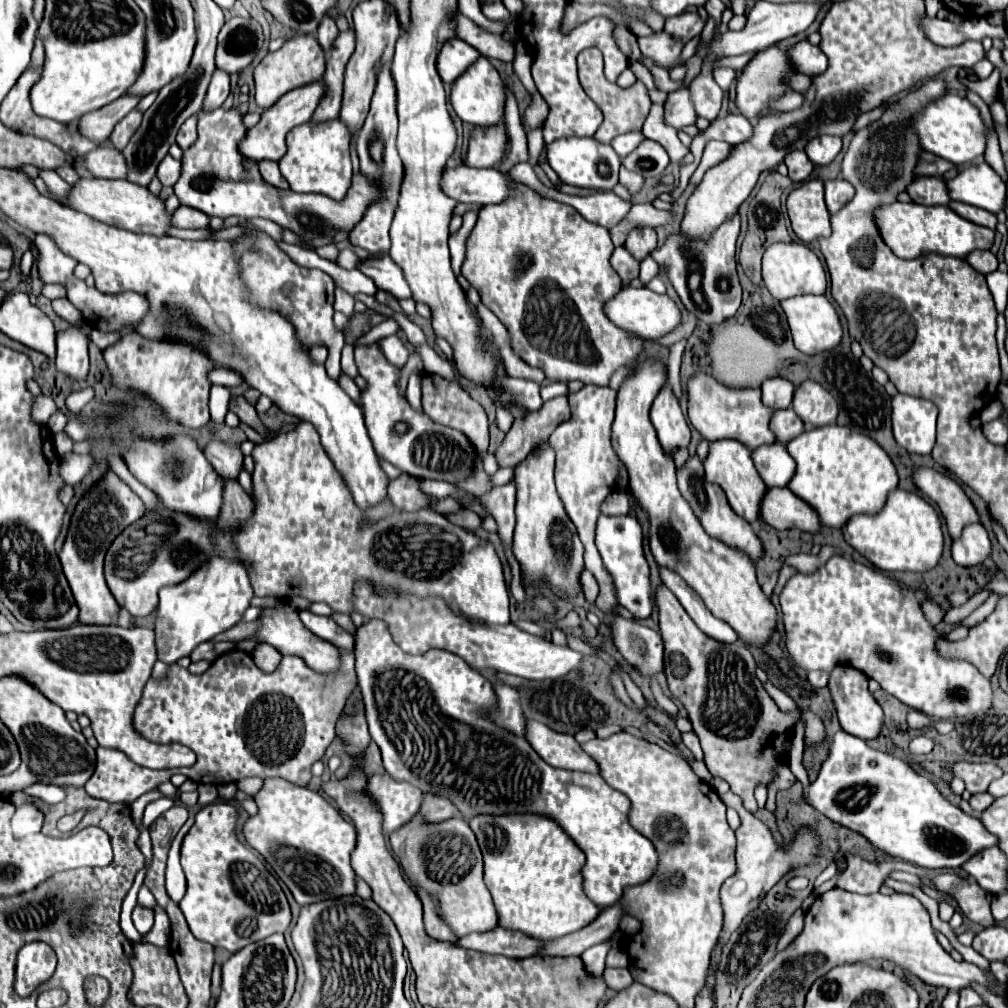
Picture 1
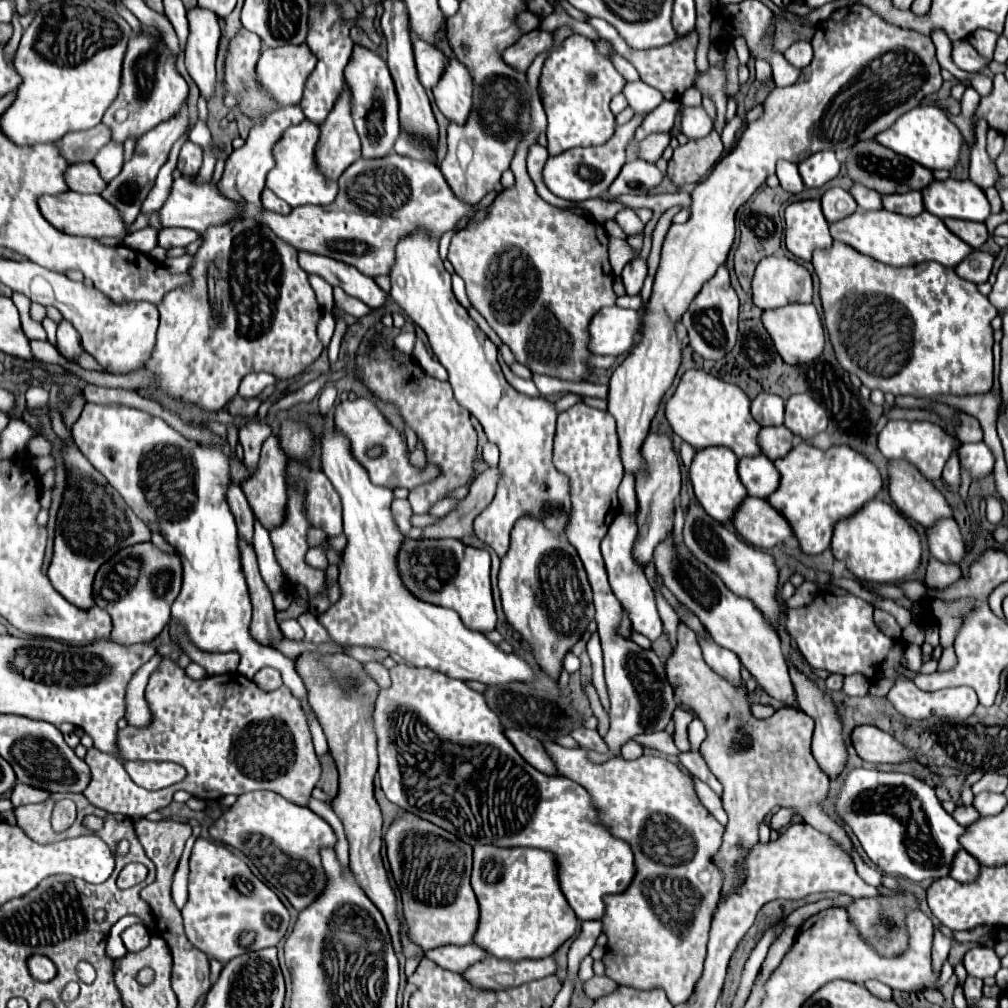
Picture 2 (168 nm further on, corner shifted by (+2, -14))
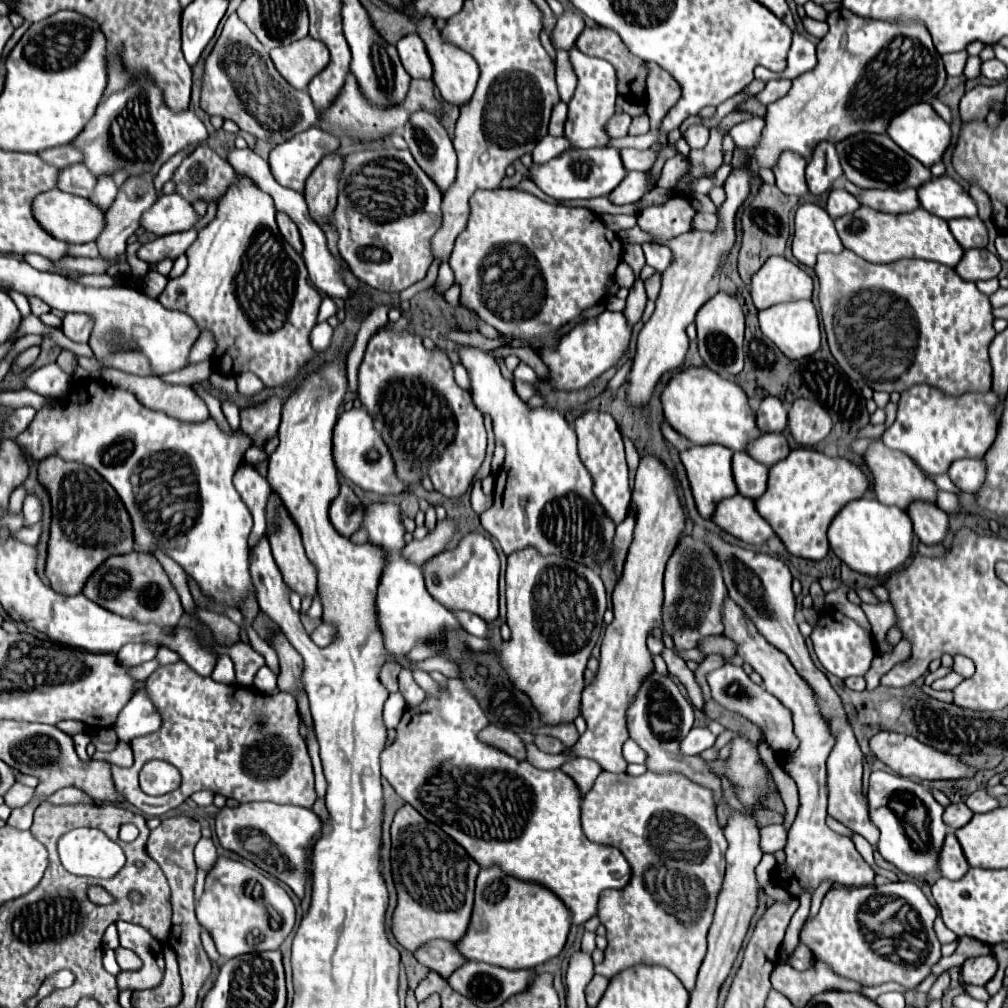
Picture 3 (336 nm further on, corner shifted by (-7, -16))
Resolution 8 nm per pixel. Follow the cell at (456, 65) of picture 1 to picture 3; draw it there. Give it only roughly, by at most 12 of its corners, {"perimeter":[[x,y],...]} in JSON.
{"perimeter":[[417,34],[397,42],[411,78],[431,78],[431,60]]}

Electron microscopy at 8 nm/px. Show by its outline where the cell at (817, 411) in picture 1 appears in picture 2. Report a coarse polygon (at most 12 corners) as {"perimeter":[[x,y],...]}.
{"perimeter":[[808,394],[786,402],[786,428],[804,440],[828,426]]}

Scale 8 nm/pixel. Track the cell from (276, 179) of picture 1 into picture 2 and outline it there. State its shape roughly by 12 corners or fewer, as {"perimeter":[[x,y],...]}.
{"perimeter":[[270,188],[262,192],[262,204],[280,214],[292,208],[282,202]]}

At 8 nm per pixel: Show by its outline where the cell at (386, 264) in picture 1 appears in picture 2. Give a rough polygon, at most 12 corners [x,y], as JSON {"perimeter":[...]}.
{"perimeter":[[298,252],[298,264],[332,286],[382,308],[388,294],[366,274],[334,258]]}

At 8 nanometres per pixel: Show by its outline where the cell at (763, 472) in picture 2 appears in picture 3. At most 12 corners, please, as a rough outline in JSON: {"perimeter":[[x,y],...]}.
{"perimeter":[[735,452],[739,494],[755,500],[767,490],[769,468]]}

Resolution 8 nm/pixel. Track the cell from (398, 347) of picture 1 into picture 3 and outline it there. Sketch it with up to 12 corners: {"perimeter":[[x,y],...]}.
{"perimeter":[[327,322],[317,324],[309,334],[315,350],[331,346],[333,328]]}

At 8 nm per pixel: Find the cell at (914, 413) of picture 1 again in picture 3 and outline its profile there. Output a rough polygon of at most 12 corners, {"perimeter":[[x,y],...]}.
{"perimeter":[[993,390],[901,392],[887,448],[925,472],[985,456]]}

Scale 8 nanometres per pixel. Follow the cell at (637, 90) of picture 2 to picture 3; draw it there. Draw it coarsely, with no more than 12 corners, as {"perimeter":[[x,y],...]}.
{"perimeter":[[643,112],[633,118],[629,134],[639,136],[649,132],[649,116]]}

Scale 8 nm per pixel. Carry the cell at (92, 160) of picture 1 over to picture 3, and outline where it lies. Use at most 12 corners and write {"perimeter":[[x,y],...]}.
{"perimeter":[[83,164],[59,170],[57,188],[89,198],[97,178]]}

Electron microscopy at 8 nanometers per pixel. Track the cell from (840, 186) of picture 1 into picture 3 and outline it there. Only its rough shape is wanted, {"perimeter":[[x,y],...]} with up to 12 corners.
{"perimeter":[[843,188],[829,192],[825,210],[833,220],[859,208]]}

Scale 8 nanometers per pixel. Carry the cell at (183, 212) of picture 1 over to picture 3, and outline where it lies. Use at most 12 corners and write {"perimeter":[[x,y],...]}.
{"perimeter":[[197,230],[159,236],[137,256],[147,264],[177,260],[197,238]]}

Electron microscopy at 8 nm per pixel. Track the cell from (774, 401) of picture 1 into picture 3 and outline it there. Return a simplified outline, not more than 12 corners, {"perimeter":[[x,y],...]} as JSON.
{"perimeter":[[775,396],[763,398],[757,410],[761,432],[781,432],[787,410]]}

